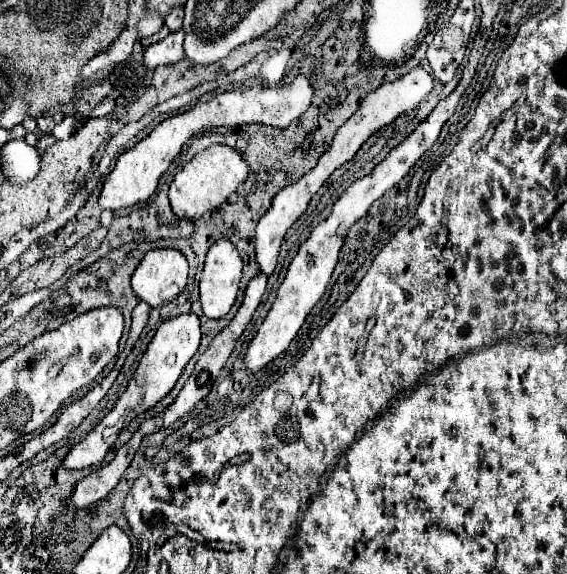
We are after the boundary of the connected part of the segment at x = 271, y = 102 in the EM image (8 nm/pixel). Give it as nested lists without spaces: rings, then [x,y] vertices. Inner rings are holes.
[[[299,75],[293,83],[275,87],[275,89],[267,89],[261,85],[239,87],[235,91],[217,95],[213,101],[199,103],[185,113],[165,119],[151,131],[151,135],[141,139],[133,149],[125,151],[117,159],[115,169],[103,181],[103,189],[99,195],[101,209],[117,211],[117,209],[133,207],[135,203],[147,201],[157,191],[161,175],[169,169],[171,161],[179,155],[187,139],[193,137],[197,131],[203,131],[209,127],[239,127],[245,123],[267,123],[271,127],[287,127],[291,121],[295,121],[301,113],[307,111],[307,107],[311,105],[311,97],[313,97],[313,89],[309,81]]]

